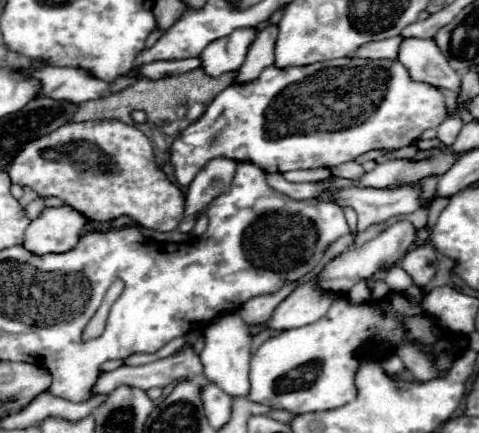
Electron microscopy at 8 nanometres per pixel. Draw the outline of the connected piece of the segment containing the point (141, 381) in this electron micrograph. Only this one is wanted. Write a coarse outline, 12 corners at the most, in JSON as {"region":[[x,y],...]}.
{"region":[[194,346],[172,356],[102,372],[94,392],[164,388],[204,372]]}

